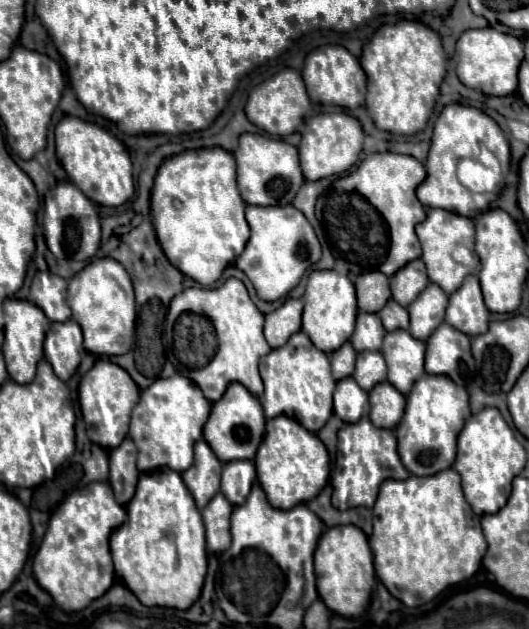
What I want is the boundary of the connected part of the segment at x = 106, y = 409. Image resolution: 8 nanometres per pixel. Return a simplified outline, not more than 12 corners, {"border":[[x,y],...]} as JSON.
{"border":[[98,360],[80,382],[88,438],[116,448],[138,386]]}

